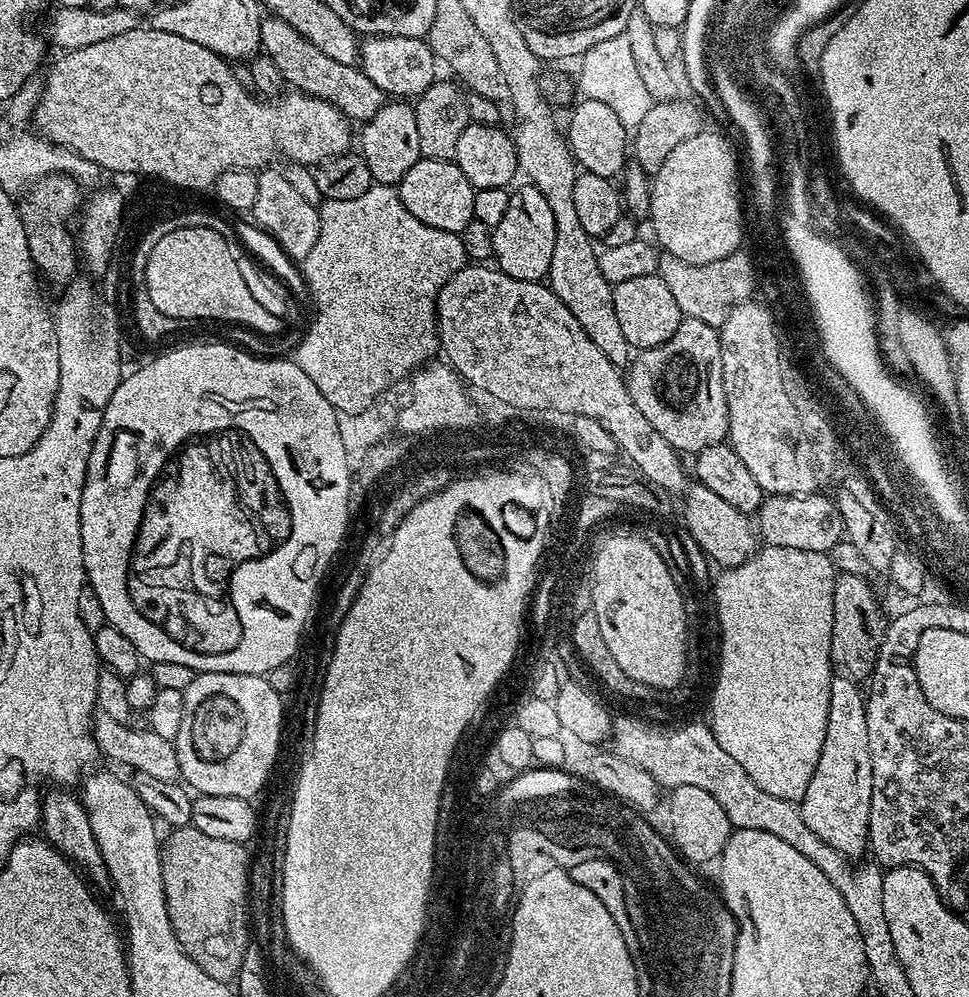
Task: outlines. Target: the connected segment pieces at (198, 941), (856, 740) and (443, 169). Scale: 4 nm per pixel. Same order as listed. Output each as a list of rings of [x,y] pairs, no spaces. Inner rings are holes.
[[[191,826],[173,828],[162,840],[162,882],[170,926],[191,960],[198,962],[210,978],[235,981],[240,975],[248,937],[248,884],[250,888],[250,852],[238,842],[209,838]]]
[[[836,674],[828,682],[828,713],[818,766],[798,807],[806,826],[844,856],[860,858],[869,847],[868,815],[872,797],[870,734],[866,734],[866,696],[852,677]]]
[[[420,159],[406,170],[406,174],[400,180],[398,191],[402,198],[402,206],[418,218],[418,222],[426,222],[426,226],[434,226],[438,230],[450,230],[451,232],[464,232],[469,222],[474,219],[474,194],[476,189],[470,184],[470,179],[459,169],[459,166],[450,160],[425,160]]]

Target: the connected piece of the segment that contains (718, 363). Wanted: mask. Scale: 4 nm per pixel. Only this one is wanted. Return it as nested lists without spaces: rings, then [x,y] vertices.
[[[683,317],[674,338],[666,338],[662,346],[643,349],[637,356],[626,368],[628,393],[634,398],[634,406],[646,414],[646,422],[672,448],[681,454],[695,454],[706,446],[727,441],[728,407],[717,329],[698,322],[698,318]]]

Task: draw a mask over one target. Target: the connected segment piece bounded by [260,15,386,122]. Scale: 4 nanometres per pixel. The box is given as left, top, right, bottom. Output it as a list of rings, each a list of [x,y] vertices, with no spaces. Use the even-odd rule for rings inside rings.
[[[269,15],[261,19],[260,46],[263,55],[274,62],[274,66],[278,66],[278,74],[282,74],[289,89],[330,102],[349,121],[367,122],[386,103],[386,94],[374,86],[374,82],[370,82],[363,67],[338,62],[322,54],[314,42],[308,42],[302,34],[298,34],[298,30],[294,30],[294,26],[290,26],[290,22],[282,22],[282,18]]]

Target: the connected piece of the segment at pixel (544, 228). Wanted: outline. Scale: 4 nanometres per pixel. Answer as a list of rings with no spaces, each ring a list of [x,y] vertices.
[[[527,182],[517,183],[510,192],[510,206],[506,206],[502,222],[498,222],[498,226],[492,230],[492,237],[495,267],[501,272],[510,274],[510,278],[543,281],[550,270],[550,258],[554,258],[554,213],[550,210],[550,202],[546,202],[542,190]]]

